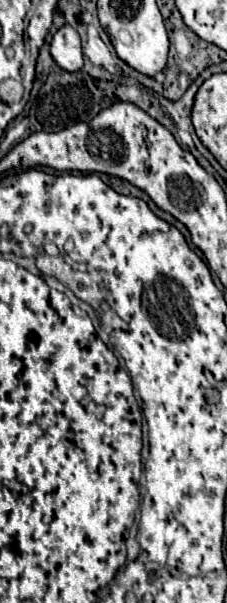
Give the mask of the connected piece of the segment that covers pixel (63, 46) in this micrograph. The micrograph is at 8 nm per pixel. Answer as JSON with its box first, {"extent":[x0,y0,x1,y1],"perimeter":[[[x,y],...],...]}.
{"extent":[51,24,83,72],"perimeter":[[[69,24],[61,26],[51,40],[51,56],[53,60],[67,72],[77,72],[83,68],[83,52],[81,38],[75,28]]]}

